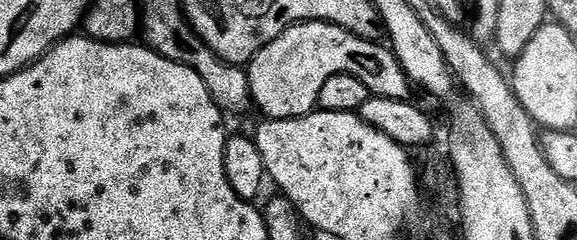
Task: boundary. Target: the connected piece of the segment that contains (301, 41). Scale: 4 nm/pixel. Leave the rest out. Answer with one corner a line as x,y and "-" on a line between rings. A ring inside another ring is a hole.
304,21
297,25
291,25
273,43
269,43
246,66
251,99
254,108
263,112
264,118
273,121
284,121
294,117
306,117
307,114
316,112
321,95
321,87
332,75
353,75
353,79
361,79
365,87
371,92
372,97
384,97
385,99
412,100
413,86
407,77
407,72
401,67
397,55
386,44
361,39
353,35
348,29
342,29
339,25
331,25
328,21

